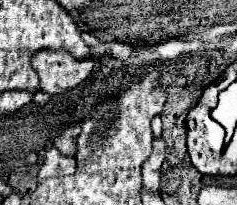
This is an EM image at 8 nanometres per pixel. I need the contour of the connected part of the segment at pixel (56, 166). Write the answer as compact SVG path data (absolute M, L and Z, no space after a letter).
M51 149L47 153L43 167L39 169L37 179L39 179L39 183L43 183L49 177L65 177L65 175L73 175L73 173L75 173L75 159L61 155L57 149Z

